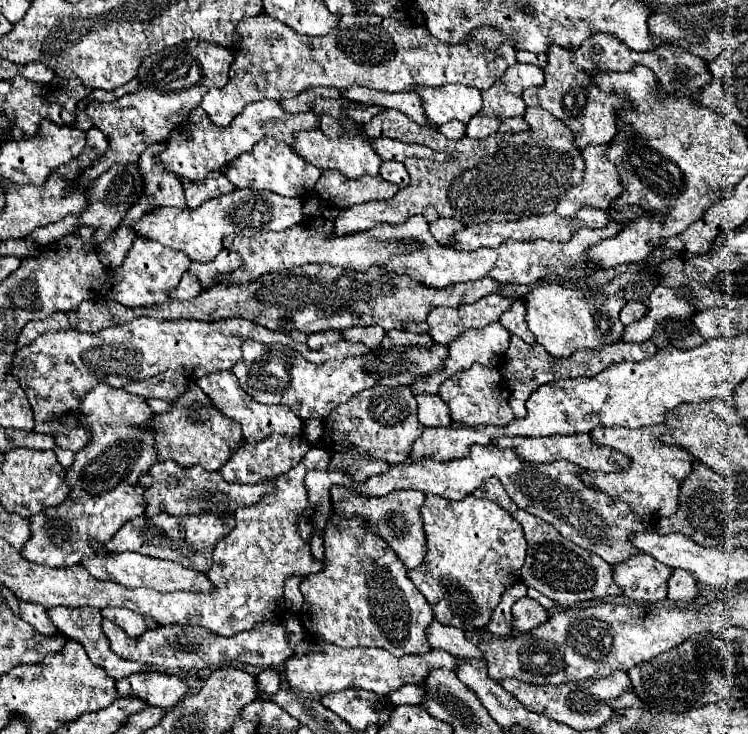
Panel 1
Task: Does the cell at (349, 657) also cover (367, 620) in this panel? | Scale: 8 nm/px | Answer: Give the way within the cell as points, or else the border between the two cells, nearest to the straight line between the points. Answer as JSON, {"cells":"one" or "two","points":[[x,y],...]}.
{"cells":"two","points":[[310,640],[324,640],[324,642],[337,644],[342,648],[380,647],[389,650],[397,657],[407,656],[408,654],[428,653],[431,648]]}

